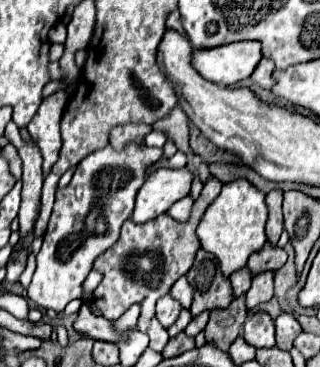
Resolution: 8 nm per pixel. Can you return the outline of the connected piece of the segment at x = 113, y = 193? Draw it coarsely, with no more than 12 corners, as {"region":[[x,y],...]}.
{"region":[[104,146],[56,204],[34,304],[102,314],[82,282],[118,242],[162,148]]}

